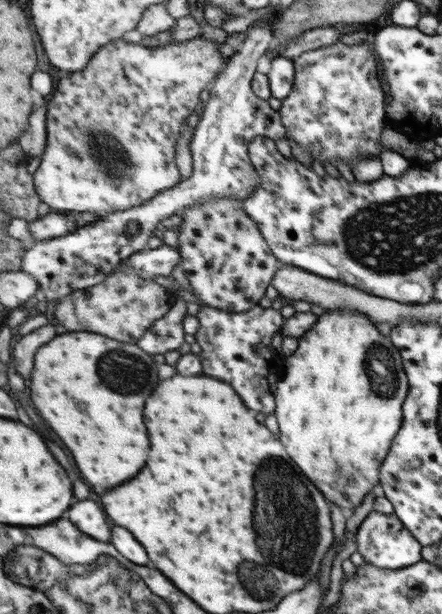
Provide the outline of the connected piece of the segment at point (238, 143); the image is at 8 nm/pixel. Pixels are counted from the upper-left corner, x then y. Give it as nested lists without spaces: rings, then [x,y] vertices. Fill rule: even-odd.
[[[267,16],[252,22],[238,51],[231,54],[222,74],[212,80],[208,87],[208,101],[189,140],[193,160],[191,175],[182,183],[136,208],[116,211],[64,236],[48,238],[34,245],[27,244],[19,270],[31,274],[38,281],[37,297],[41,302],[58,301],[72,291],[102,283],[132,253],[146,248],[146,240],[162,219],[175,216],[176,212],[192,204],[202,205],[208,198],[234,197],[244,200],[250,196],[259,183],[259,176],[250,162],[248,143],[258,135],[273,141],[286,136],[279,114],[268,105],[268,101],[258,98],[251,91],[250,81],[255,73],[256,60],[265,54],[272,42]]]

